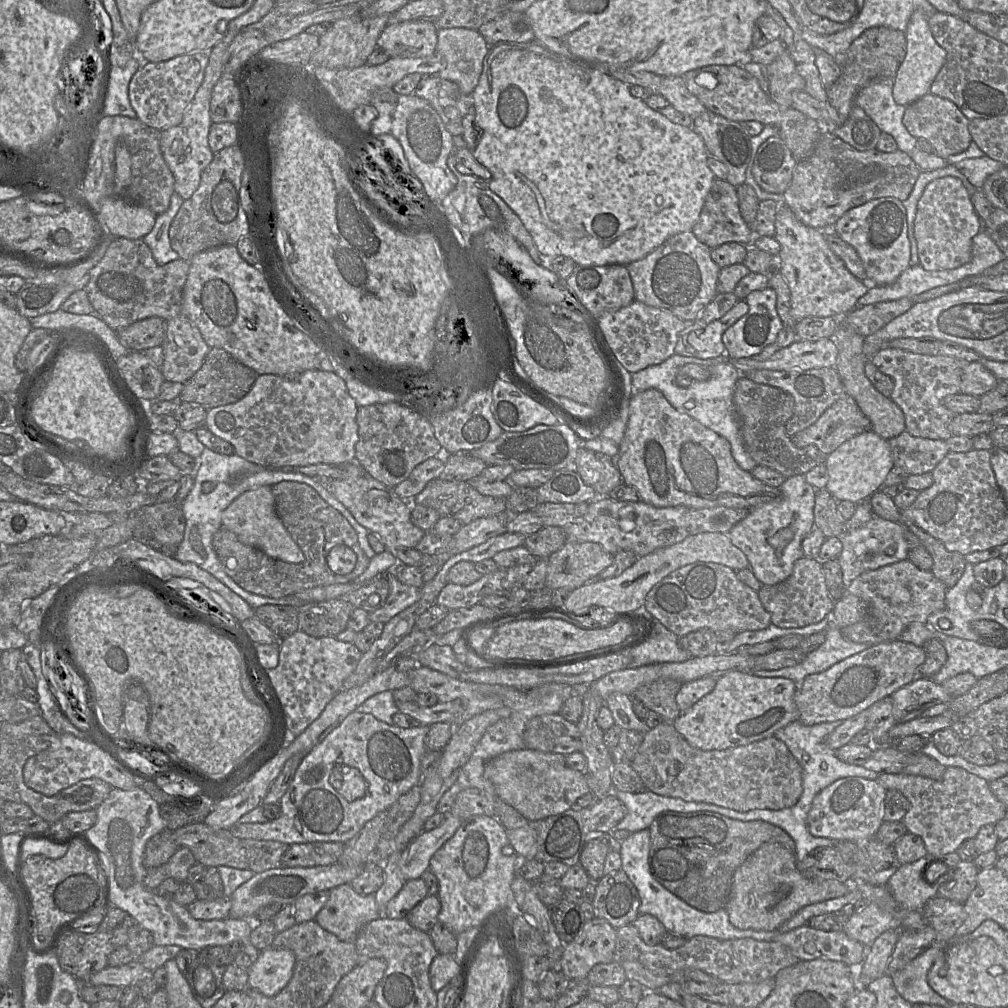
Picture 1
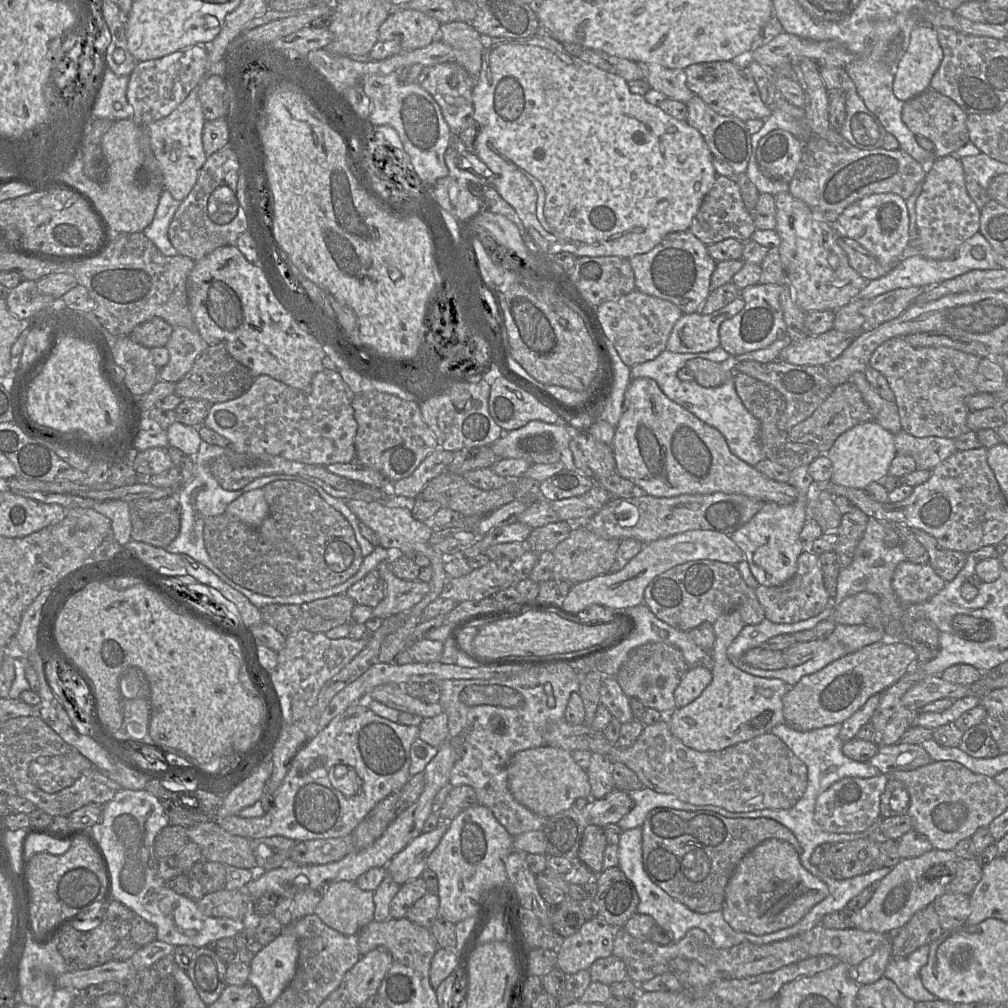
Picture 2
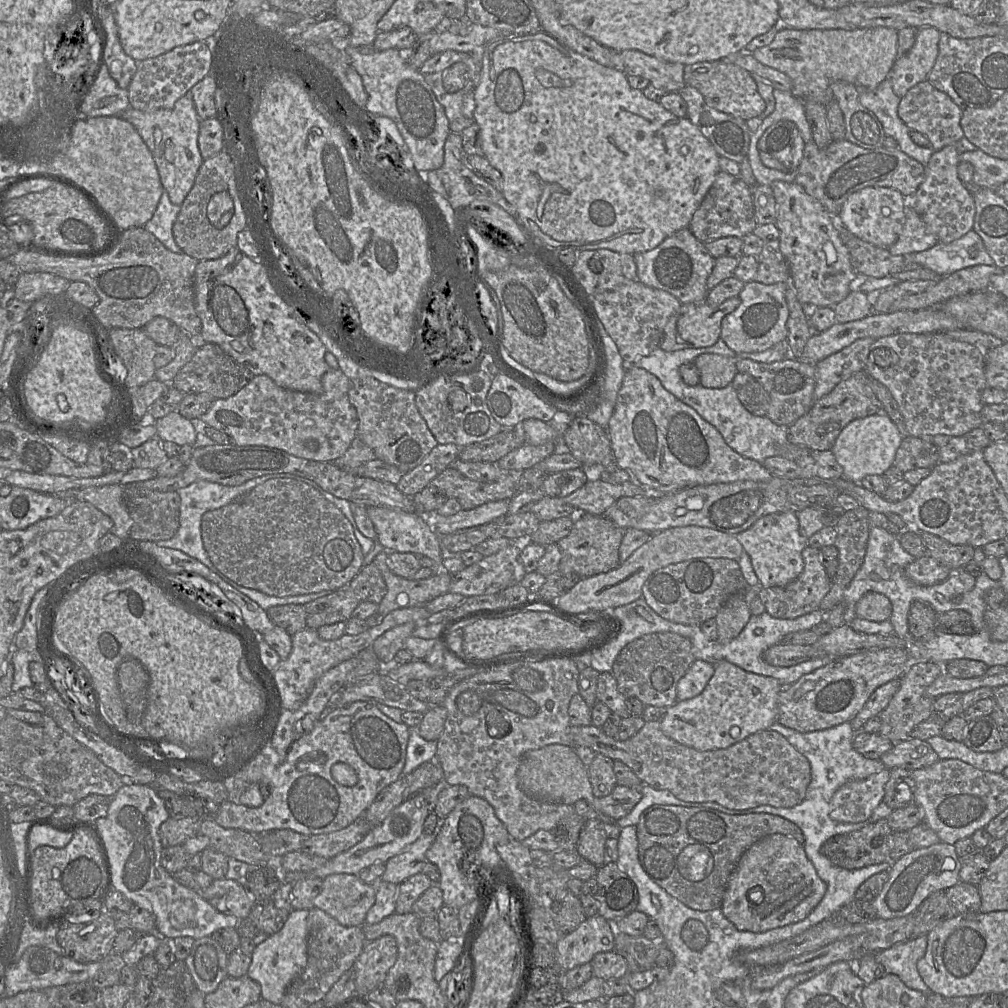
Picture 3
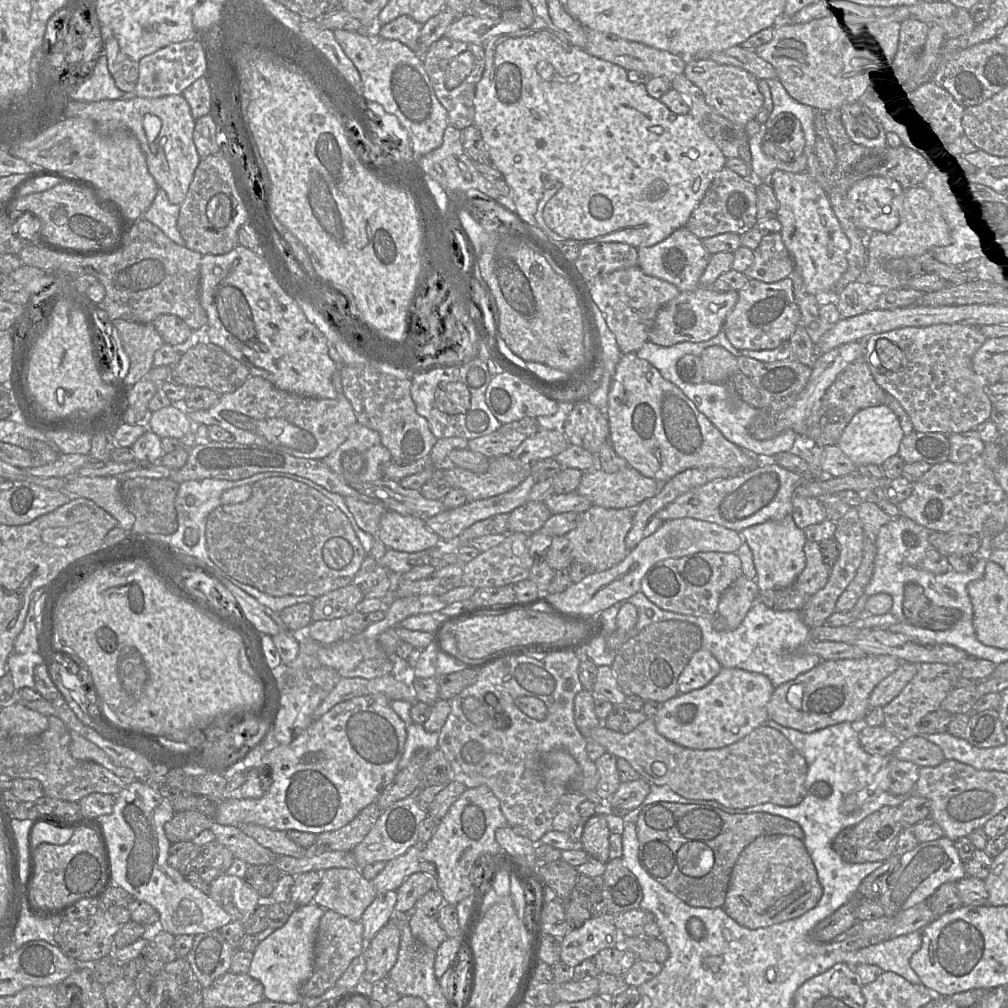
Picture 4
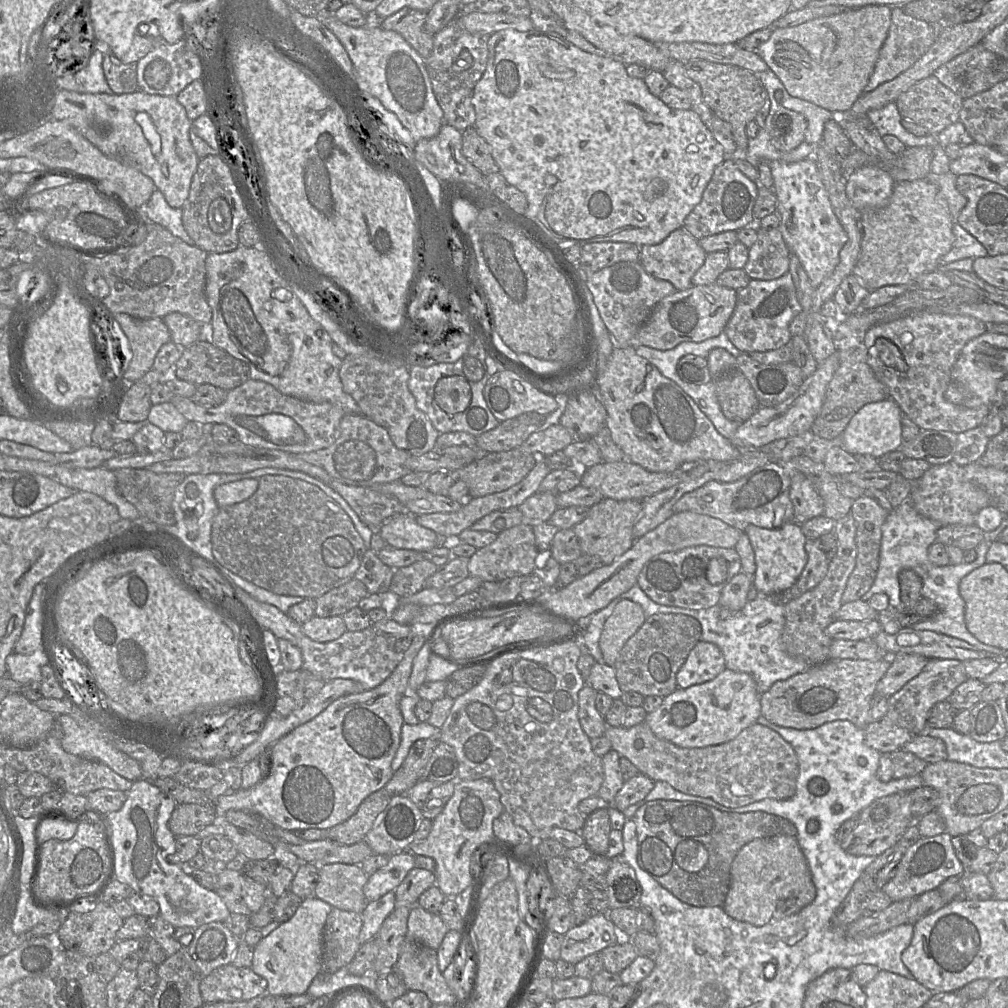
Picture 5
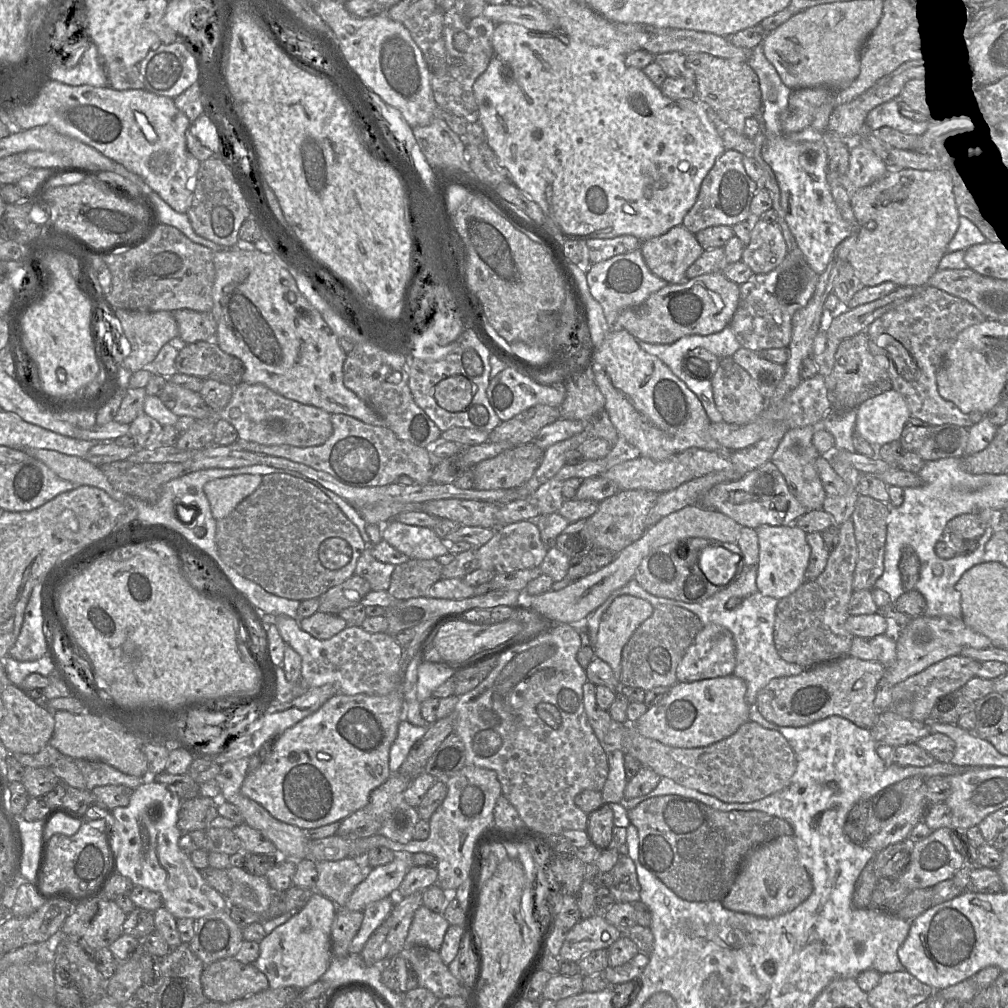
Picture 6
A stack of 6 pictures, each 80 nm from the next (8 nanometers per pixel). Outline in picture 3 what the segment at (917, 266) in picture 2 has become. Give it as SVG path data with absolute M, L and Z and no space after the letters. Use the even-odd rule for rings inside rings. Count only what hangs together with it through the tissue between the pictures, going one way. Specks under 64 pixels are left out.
M974 230L950 243L938 242L930 249L906 256L909 263L928 268L940 277L975 265L994 265L983 240ZM972 250L978 252L975 257L972 256Z

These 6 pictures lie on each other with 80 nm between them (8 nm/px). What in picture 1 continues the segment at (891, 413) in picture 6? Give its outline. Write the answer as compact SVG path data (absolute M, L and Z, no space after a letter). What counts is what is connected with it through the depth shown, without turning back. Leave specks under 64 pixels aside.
M872 429L845 441L825 461L829 480L826 490L837 500L849 500L855 504L869 499L882 488L883 482L891 470L893 458L888 440L882 438Z

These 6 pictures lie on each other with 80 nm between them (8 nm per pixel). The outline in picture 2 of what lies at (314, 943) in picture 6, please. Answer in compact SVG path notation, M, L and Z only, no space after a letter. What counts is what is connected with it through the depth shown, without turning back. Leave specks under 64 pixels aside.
M293 923L285 926L279 936L254 954L248 983L258 990L264 1006L273 1004L294 978L298 954Z

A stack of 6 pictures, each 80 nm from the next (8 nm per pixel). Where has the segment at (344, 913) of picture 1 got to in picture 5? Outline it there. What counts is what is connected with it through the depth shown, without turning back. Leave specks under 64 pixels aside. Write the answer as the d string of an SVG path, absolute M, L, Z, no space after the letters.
M319 865L319 881L314 895L333 908L362 913L368 903L363 891L368 878L361 865Z

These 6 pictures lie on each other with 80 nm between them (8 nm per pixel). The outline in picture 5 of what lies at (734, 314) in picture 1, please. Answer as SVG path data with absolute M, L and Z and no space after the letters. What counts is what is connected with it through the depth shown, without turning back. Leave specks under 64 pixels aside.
M716 282L709 285L692 285L686 290L676 290L663 298L653 309L648 320L636 334L636 346L644 345L657 350L670 350L682 342L702 342L718 336L724 331L737 303L737 291Z

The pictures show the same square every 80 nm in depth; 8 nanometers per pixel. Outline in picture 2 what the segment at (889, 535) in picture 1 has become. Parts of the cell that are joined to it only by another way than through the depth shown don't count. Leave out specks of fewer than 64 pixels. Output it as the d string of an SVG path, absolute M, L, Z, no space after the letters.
M870 517L865 532L855 549L852 562L847 567L840 569L836 596L830 605L832 608L846 597L860 592L870 592L878 597L895 594L892 588L893 574L896 566L907 558L901 545L888 546L885 537L884 524Z

